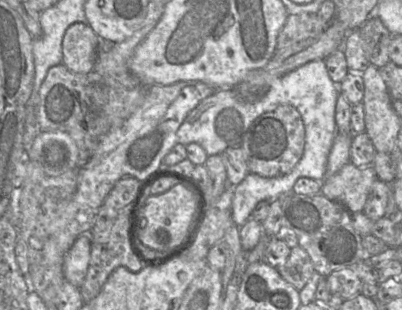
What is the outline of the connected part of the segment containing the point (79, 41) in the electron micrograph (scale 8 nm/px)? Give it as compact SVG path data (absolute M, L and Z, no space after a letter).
M87 23L70 25L62 41L62 64L71 72L87 74L94 70L103 41Z

